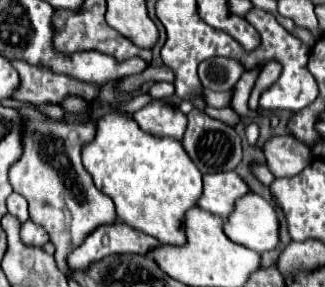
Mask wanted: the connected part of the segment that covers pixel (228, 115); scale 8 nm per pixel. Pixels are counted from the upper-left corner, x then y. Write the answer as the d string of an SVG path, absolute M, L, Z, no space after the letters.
M207 106L204 112L212 118L223 121L231 126L234 126L239 122L237 113L229 107L217 109L211 106Z

